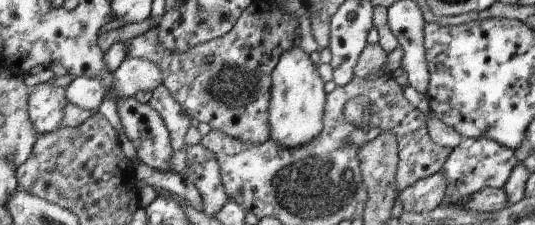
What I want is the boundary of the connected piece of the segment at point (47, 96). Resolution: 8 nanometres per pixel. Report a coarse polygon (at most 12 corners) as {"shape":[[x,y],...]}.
{"shape":[[62,86],[30,88],[28,110],[37,136],[63,126]]}

